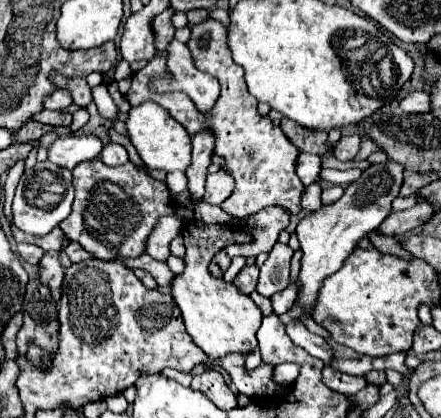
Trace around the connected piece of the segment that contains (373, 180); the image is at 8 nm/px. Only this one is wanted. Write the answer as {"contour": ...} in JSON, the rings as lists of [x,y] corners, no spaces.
{"contour":[[[395,161],[383,163],[383,165],[371,165],[363,171],[363,175],[353,181],[341,199],[335,203],[323,205],[319,211],[309,213],[303,217],[297,225],[297,237],[303,251],[301,259],[301,273],[299,283],[301,291],[297,295],[297,301],[293,303],[293,309],[289,313],[283,313],[279,319],[287,325],[289,321],[303,321],[305,315],[313,315],[313,309],[317,305],[319,291],[323,287],[323,279],[345,263],[345,259],[357,249],[357,243],[367,237],[373,229],[381,225],[381,221],[391,213],[391,201],[399,195],[399,187],[403,183],[403,167]]]}

